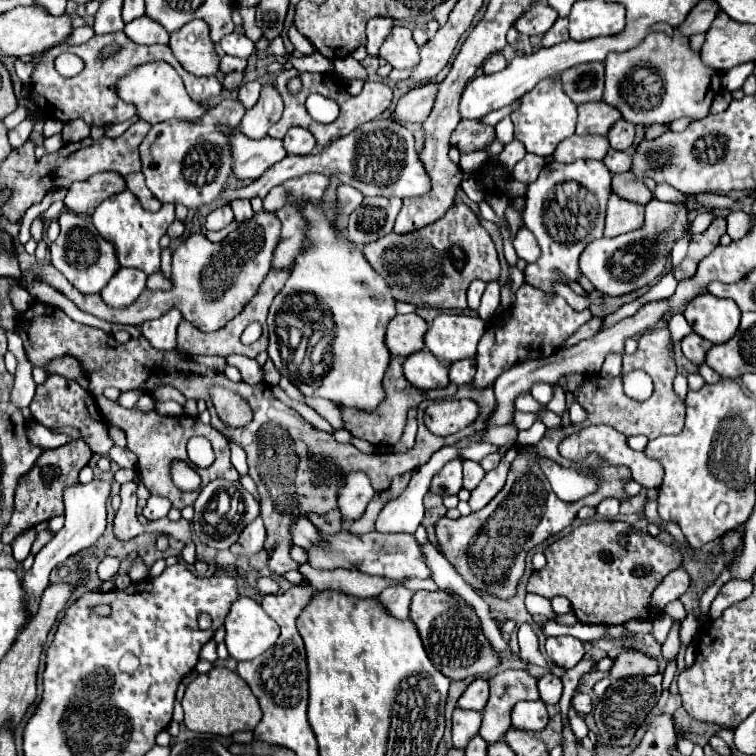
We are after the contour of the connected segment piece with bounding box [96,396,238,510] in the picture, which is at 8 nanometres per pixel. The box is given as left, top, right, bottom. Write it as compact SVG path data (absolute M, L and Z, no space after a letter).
M100 396L98 400L98 408L100 408L100 414L106 422L114 424L114 426L120 426L124 432L126 432L126 438L128 438L128 448L138 456L138 472L142 476L142 482L144 486L150 490L150 494L156 494L156 496L166 496L174 508L182 510L184 506L192 506L198 492L182 492L176 488L176 484L172 482L172 476L170 476L170 464L174 460L184 460L188 462L188 456L186 456L186 442L192 438L192 436L204 436L212 442L212 448L214 448L214 454L216 454L216 462L206 468L206 470L198 470L200 478L202 478L202 484L208 484L212 482L214 478L224 478L224 480L238 480L238 472L234 472L230 459L230 448L228 448L228 440L226 438L220 438L218 432L208 424L202 424L198 418L194 416L178 416L178 418L168 418L168 416L160 416L156 414L154 410L148 412L148 414L140 414L140 412L132 412L132 408L122 408L118 406L118 402L114 400L108 400L104 396Z

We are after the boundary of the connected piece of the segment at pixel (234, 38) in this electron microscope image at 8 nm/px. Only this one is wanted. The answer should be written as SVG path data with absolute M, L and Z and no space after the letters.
M236 30L236 32L232 32L220 40L220 48L230 56L248 58L254 52L254 42L246 34Z

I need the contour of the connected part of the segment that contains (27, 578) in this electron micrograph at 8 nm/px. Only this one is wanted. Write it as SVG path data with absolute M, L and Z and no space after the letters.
M92 480L90 484L76 484L64 490L64 508L66 508L66 524L64 528L34 556L34 566L24 574L24 590L28 594L28 608L34 614L38 608L38 600L48 586L50 572L68 560L70 556L78 554L84 548L90 548L106 528L106 502L112 490L112 482L108 480Z

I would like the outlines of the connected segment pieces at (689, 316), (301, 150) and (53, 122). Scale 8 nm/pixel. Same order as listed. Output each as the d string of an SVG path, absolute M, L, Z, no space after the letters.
M708 292L690 300L682 314L692 330L712 344L728 342L740 324L740 310L736 302L728 298L716 298Z
M290 128L284 138L284 148L288 154L310 154L316 146L314 136L304 128Z
M46 118L46 122L44 122L44 138L50 138L54 134L60 134L62 132L62 126L64 126L64 122L60 122L56 118Z

